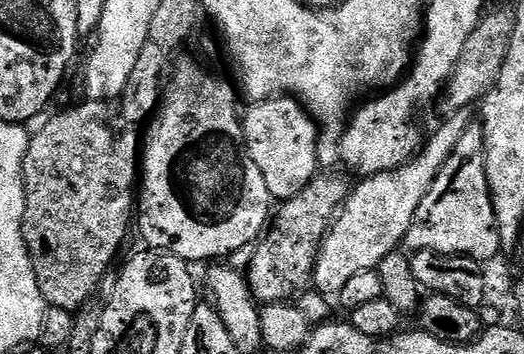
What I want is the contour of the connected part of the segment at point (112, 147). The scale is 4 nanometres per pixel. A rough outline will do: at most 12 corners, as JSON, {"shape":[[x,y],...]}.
{"shape":[[106,104],[29,140],[23,241],[49,307],[90,302],[135,219]]}

